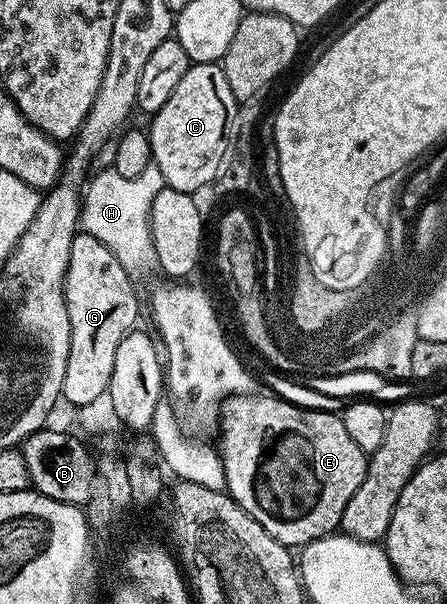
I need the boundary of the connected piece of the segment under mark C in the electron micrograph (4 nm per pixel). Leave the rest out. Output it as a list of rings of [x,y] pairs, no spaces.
[[[189,63],[182,82],[174,86],[174,94],[166,98],[166,106],[155,112],[152,125],[146,128],[152,164],[160,171],[159,179],[167,187],[193,194],[200,186],[213,183],[230,128],[230,114],[235,113],[237,105],[219,63]]]

